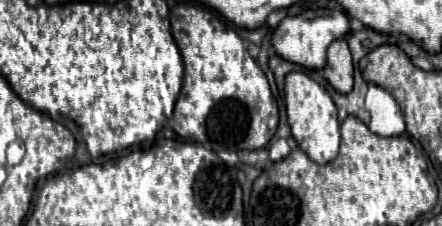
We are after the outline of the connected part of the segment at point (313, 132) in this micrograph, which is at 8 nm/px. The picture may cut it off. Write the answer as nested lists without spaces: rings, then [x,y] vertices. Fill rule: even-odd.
[[[292,71],[286,75],[284,85],[284,101],[288,113],[288,125],[292,129],[292,137],[296,139],[298,147],[316,163],[324,165],[330,163],[338,155],[340,147],[340,123],[336,119],[336,107],[322,85],[312,81],[302,71]]]

